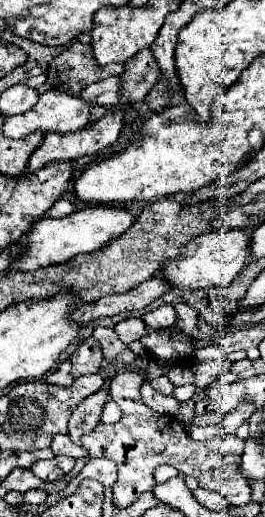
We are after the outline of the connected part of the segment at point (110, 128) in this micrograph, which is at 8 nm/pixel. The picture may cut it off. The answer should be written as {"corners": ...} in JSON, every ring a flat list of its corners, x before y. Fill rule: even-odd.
{"corners":[[110,110,110,112,106,112,106,116,102,116,100,120,92,122,90,126,86,126,78,132,64,132,64,134,48,132,44,136,44,142,40,144,40,148,30,156,28,172,44,168,48,162,54,162,54,160,78,160,82,156,92,156,92,154,104,150,106,146,112,146,124,126,124,114,126,114,126,110]]}

